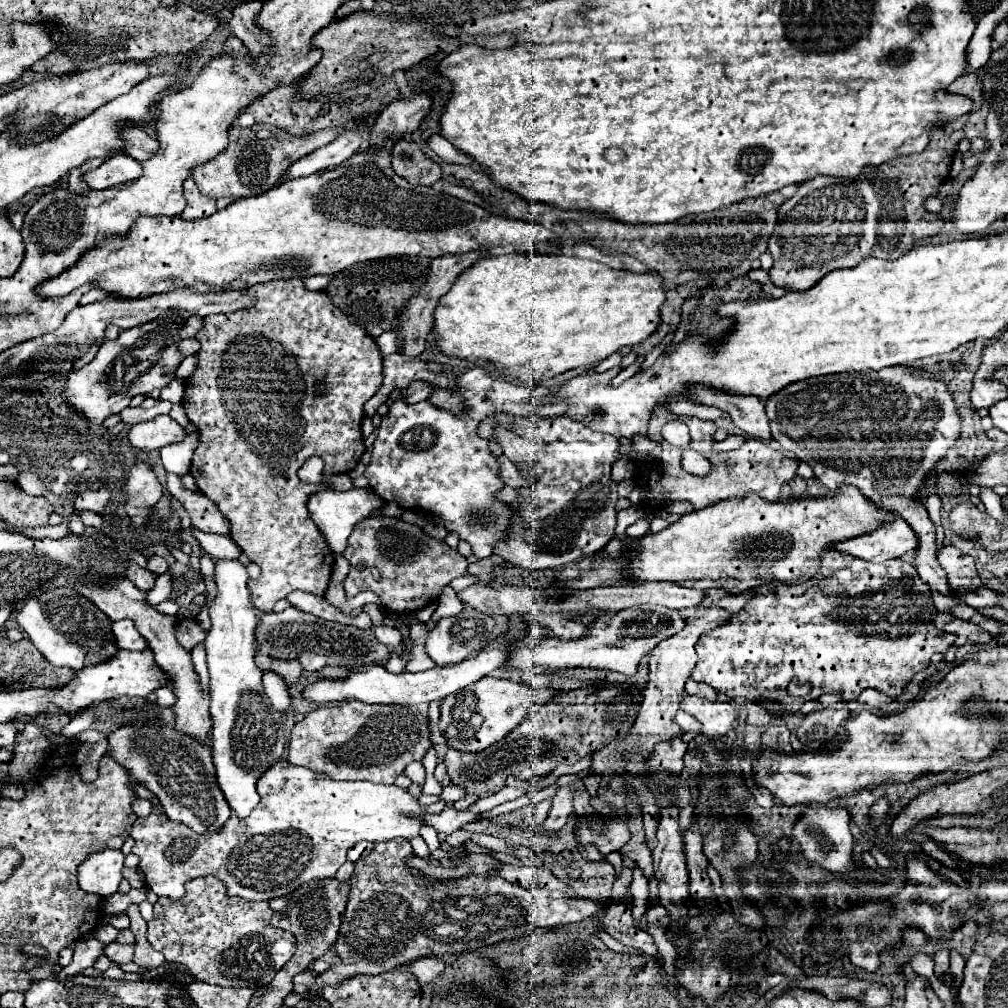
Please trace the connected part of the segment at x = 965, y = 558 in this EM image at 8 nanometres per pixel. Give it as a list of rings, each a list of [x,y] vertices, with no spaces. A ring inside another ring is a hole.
[[[947,545],[939,551],[937,559],[939,559],[939,565],[945,569],[949,585],[953,589],[963,591],[963,589],[977,589],[983,585],[977,569],[975,569],[973,555],[965,555],[957,547]]]

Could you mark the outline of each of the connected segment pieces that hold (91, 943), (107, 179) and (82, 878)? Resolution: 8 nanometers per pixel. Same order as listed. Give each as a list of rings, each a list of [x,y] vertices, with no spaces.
[[[93,937],[79,939],[73,961],[67,967],[61,967],[61,971],[55,973],[53,977],[55,979],[67,979],[67,977],[83,973],[87,967],[93,967],[93,963],[101,955],[101,951],[103,951],[103,945],[97,939],[93,939]]]
[[[127,153],[117,155],[117,159],[107,159],[103,161],[101,167],[85,173],[85,181],[95,191],[107,189],[119,183],[127,183],[137,177],[141,177],[141,163]]]
[[[101,849],[89,853],[77,867],[79,887],[87,893],[97,893],[101,897],[117,893],[119,883],[123,879],[123,859],[125,855],[119,849]]]

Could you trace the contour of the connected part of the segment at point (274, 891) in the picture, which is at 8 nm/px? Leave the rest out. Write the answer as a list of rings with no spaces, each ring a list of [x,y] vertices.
[[[281,761],[257,781],[261,803],[251,811],[245,823],[231,817],[217,835],[205,837],[197,835],[183,823],[171,821],[161,809],[153,809],[149,817],[139,817],[133,823],[133,853],[141,859],[139,869],[145,875],[147,887],[159,897],[181,899],[187,881],[193,877],[215,875],[227,885],[229,895],[237,895],[245,901],[271,901],[309,881],[335,877],[337,869],[345,863],[347,849],[357,841],[365,839],[379,843],[397,837],[413,839],[419,837],[423,825],[433,827],[437,833],[451,835],[477,821],[477,815],[527,795],[531,783],[533,781],[521,781],[517,775],[511,775],[507,777],[505,787],[493,795],[479,797],[463,811],[445,805],[441,813],[429,815],[409,789],[395,783],[333,781],[325,775],[313,775],[313,771],[305,767],[293,767],[287,761]]]

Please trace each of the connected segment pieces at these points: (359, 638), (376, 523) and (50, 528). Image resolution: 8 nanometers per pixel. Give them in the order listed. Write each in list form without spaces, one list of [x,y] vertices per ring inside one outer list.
[[[287,607],[281,613],[263,613],[257,625],[259,651],[279,659],[299,659],[303,669],[321,671],[323,665],[343,665],[343,667],[367,667],[371,663],[385,663],[389,649],[381,645],[371,629],[357,629],[353,625],[343,625],[335,621],[325,621],[311,613]]]
[[[383,515],[365,519],[361,527],[353,529],[343,557],[351,563],[351,571],[345,579],[347,597],[355,597],[359,591],[373,591],[383,609],[393,615],[411,615],[431,605],[439,599],[453,577],[465,575],[469,567],[469,561],[445,541],[427,535],[421,527],[399,517]]]
[[[63,517],[61,525],[47,525],[47,527],[37,527],[37,529],[29,529],[29,531],[17,531],[23,535],[29,535],[33,539],[41,539],[41,537],[51,537],[51,539],[59,539],[61,535],[65,535],[69,531],[67,525],[67,517]]]

